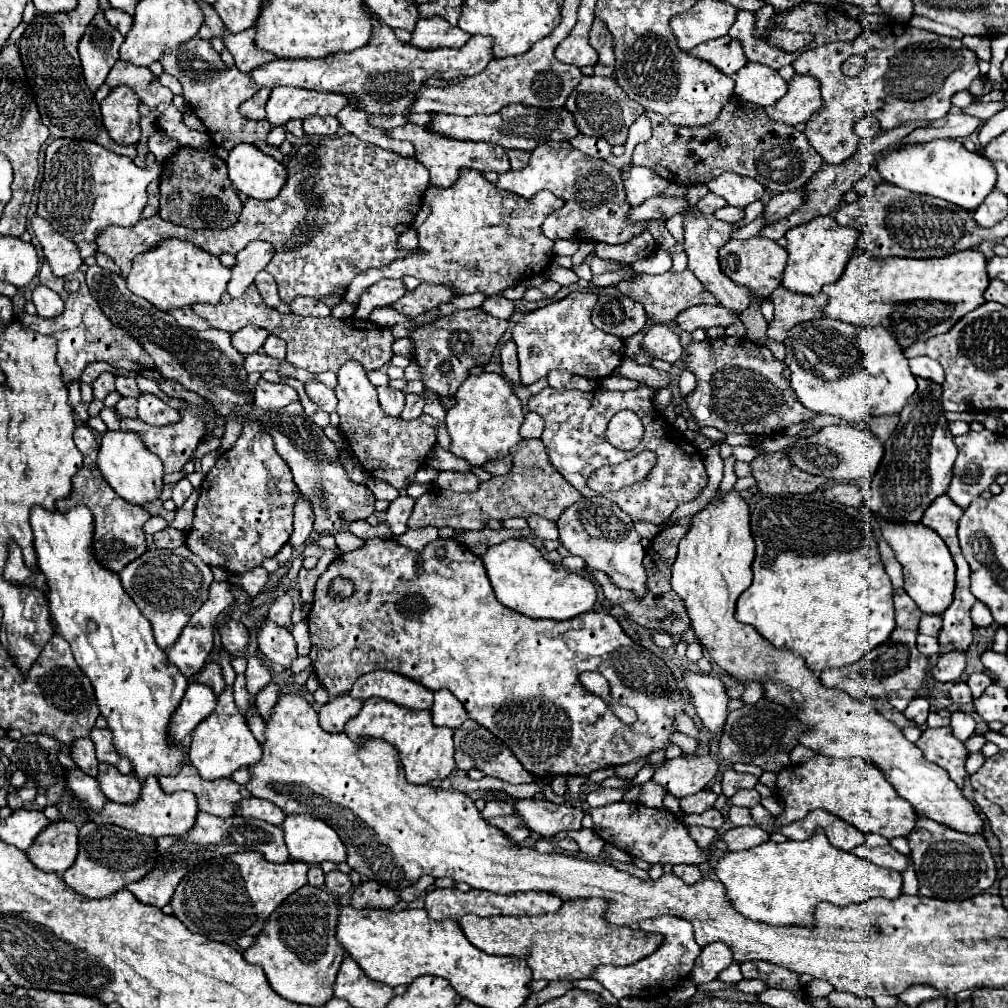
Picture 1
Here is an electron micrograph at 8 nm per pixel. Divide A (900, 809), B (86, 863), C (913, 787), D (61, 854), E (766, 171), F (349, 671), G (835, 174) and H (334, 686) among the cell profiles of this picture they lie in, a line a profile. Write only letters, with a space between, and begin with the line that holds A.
A
B
C
D
E
F H
G

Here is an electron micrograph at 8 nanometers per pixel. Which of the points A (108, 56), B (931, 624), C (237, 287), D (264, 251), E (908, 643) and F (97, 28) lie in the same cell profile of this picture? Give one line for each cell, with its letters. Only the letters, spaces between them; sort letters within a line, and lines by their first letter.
A F
B
C D
E

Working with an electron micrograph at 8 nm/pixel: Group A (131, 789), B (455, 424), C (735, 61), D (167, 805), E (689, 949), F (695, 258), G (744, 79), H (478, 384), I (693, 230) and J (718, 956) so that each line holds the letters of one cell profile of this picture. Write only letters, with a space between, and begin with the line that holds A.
A
B H
C
D
E
F I
G
J

